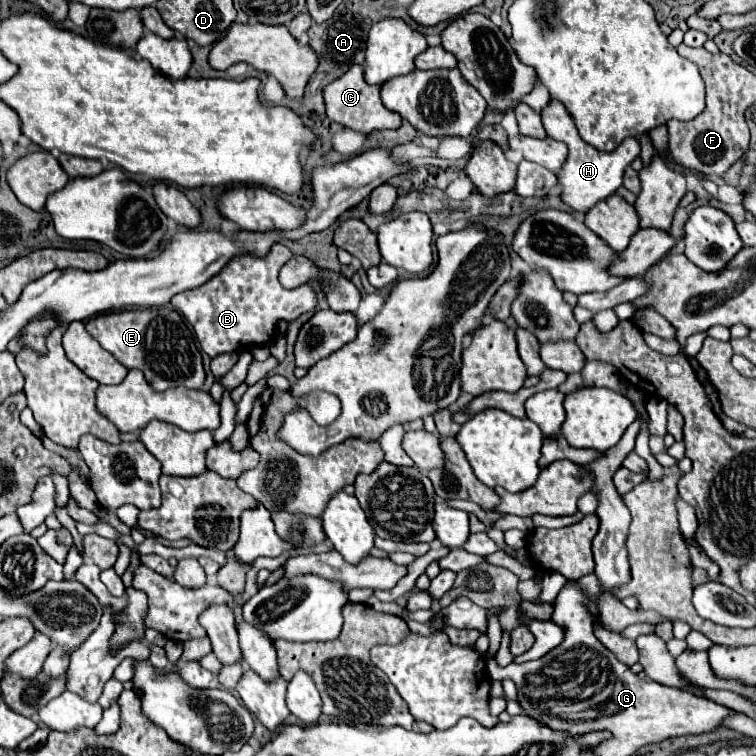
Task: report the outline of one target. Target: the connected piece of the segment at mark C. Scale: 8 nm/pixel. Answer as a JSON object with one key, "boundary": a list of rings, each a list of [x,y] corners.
{"boundary":[[[352,65],[352,69],[348,69],[348,73],[344,73],[344,77],[338,77],[336,81],[332,81],[332,85],[326,85],[324,101],[326,101],[326,115],[330,121],[340,123],[340,125],[344,125],[352,131],[364,133],[364,135],[368,135],[376,129],[398,129],[402,125],[400,113],[388,111],[382,105],[380,85],[368,85],[364,81],[362,65]]]}

